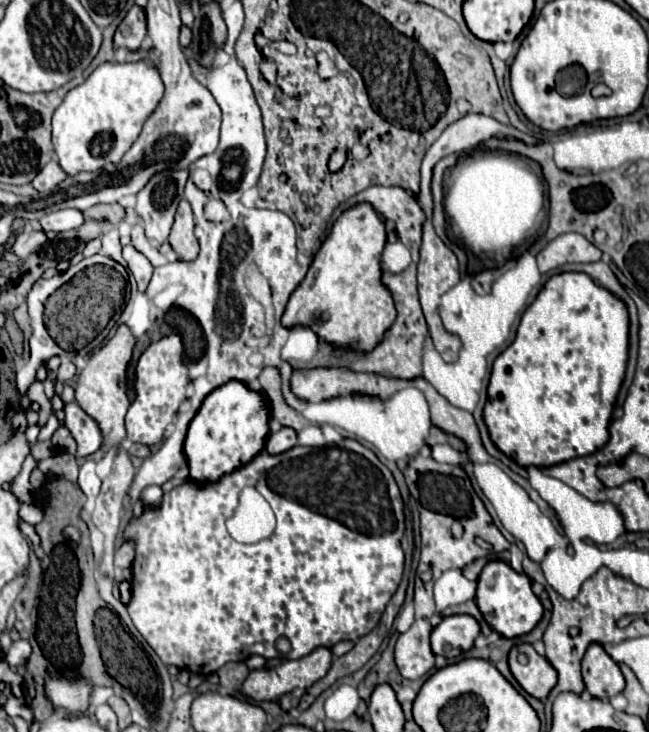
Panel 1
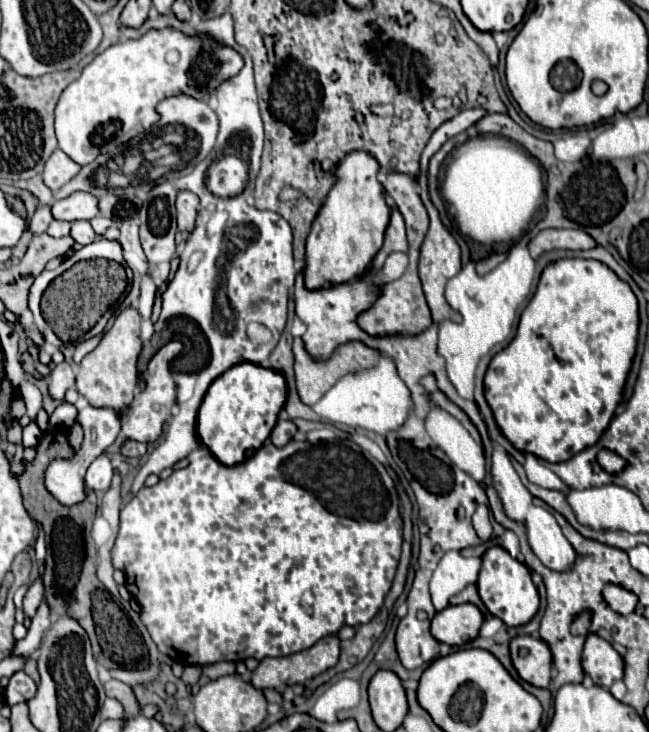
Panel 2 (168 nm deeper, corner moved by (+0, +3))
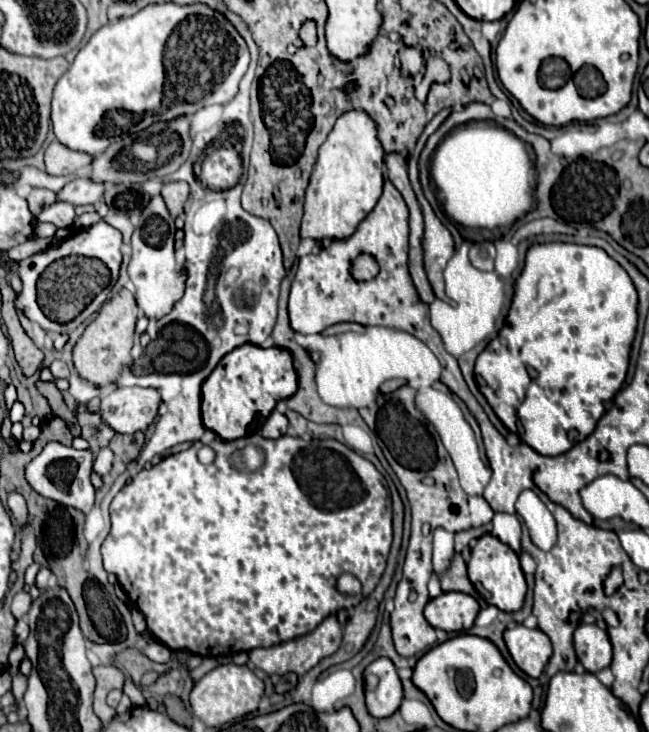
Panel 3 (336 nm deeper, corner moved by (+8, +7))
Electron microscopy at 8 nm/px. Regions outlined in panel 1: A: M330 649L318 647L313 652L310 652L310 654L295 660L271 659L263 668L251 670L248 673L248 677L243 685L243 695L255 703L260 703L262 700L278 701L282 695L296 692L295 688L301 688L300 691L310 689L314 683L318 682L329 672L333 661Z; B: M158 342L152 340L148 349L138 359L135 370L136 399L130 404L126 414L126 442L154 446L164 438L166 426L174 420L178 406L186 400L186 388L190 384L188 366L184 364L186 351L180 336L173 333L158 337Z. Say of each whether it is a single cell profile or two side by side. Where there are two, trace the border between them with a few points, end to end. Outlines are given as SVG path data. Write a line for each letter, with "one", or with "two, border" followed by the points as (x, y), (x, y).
A: one
B: one

